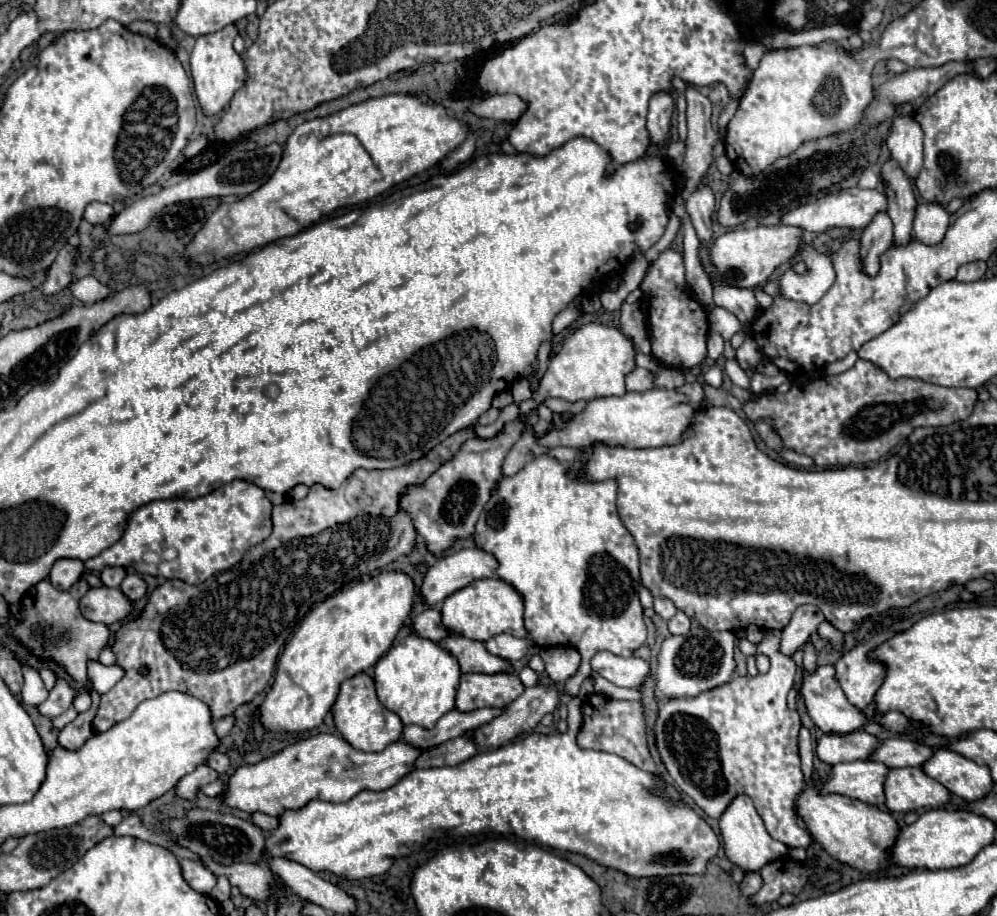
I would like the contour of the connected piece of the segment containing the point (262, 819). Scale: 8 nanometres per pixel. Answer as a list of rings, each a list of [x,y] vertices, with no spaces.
[[[253,812],[253,814],[251,814],[251,822],[253,822],[255,826],[263,828],[263,830],[271,830],[271,828],[275,828],[277,818],[267,816],[267,814],[263,814],[263,812]]]

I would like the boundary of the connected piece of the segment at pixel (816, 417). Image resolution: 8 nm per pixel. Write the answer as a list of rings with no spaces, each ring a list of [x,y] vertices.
[[[871,362],[857,364],[833,378],[793,386],[787,394],[761,394],[745,402],[743,412],[755,424],[767,420],[781,436],[783,448],[811,456],[815,466],[833,468],[877,462],[921,426],[949,426],[969,418],[977,404],[973,388],[943,388],[919,380],[891,380]]]

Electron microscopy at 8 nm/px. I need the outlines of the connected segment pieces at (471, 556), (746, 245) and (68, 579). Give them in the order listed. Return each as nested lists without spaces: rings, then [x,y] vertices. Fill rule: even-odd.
[[[459,550],[439,558],[425,574],[421,584],[421,596],[427,606],[443,602],[453,592],[465,588],[473,580],[491,578],[497,562],[491,554],[481,550]]]
[[[757,226],[731,230],[719,236],[711,246],[711,258],[715,266],[723,272],[727,284],[735,284],[739,288],[755,288],[769,280],[769,276],[783,264],[787,264],[799,250],[803,230],[797,226]]]
[[[63,558],[63,560],[57,560],[53,564],[49,580],[51,580],[51,584],[55,584],[55,588],[69,590],[79,580],[81,574],[83,574],[83,562],[81,560]]]

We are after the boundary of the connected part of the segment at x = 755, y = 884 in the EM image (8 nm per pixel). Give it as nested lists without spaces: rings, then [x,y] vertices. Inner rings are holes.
[[[745,872],[745,878],[743,882],[739,884],[739,890],[745,894],[745,896],[753,896],[759,888],[761,888],[763,880],[759,876],[759,872]]]

